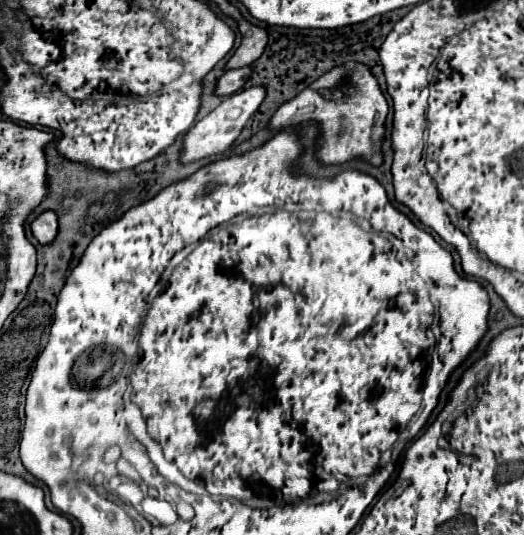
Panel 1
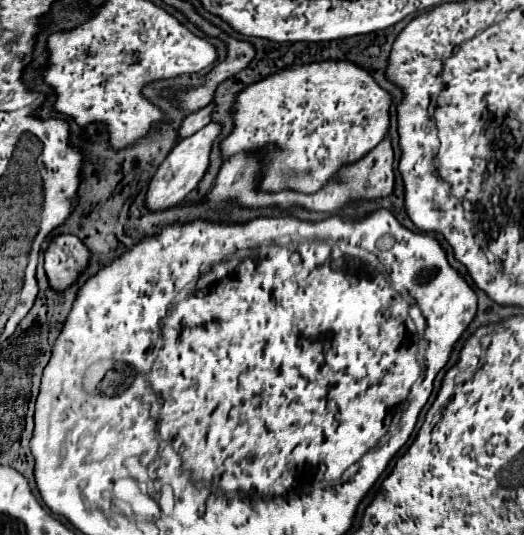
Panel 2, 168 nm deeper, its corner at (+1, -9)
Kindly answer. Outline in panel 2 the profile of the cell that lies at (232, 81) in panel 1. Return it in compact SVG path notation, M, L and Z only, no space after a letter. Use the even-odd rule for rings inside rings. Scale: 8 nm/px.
M210 106L202 108L202 110L198 110L198 112L190 114L190 116L186 116L184 122L182 122L180 128L178 128L178 140L176 140L176 144L178 144L180 140L184 140L184 138L196 134L196 132L198 132L200 128L204 128L208 122L210 122Z

